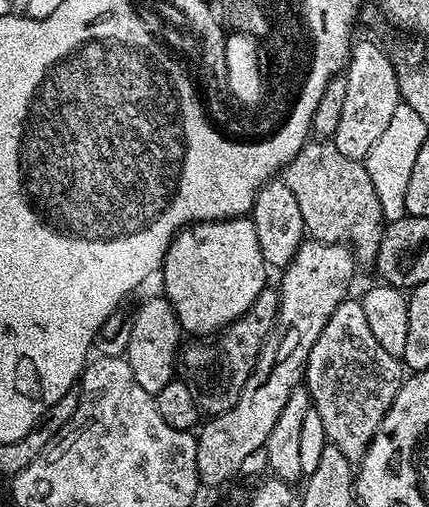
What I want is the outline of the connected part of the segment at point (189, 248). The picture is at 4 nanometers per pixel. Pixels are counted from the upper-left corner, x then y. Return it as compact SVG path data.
M251 218L201 220L180 229L170 242L164 255L162 292L172 303L181 329L193 332L193 337L208 338L250 310L259 292L269 283L268 275Z

